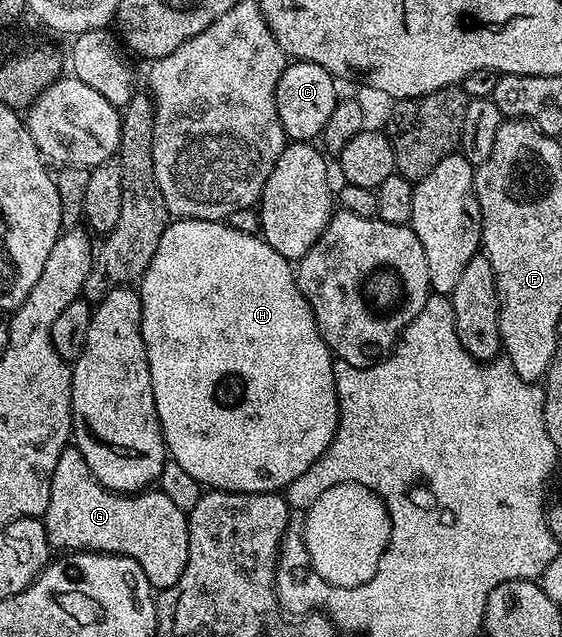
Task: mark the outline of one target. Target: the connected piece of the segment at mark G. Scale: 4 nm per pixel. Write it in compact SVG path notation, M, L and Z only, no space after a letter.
M73 444L67 445L66 450L60 452L60 460L56 460L56 472L52 472L52 488L48 492L48 508L40 521L55 551L119 554L131 558L144 568L144 576L148 576L150 585L158 592L176 584L188 564L187 511L176 508L176 504L157 488L147 488L136 494L118 494L104 488L96 476L92 476L92 468L84 464L84 456L80 456L78 447Z

